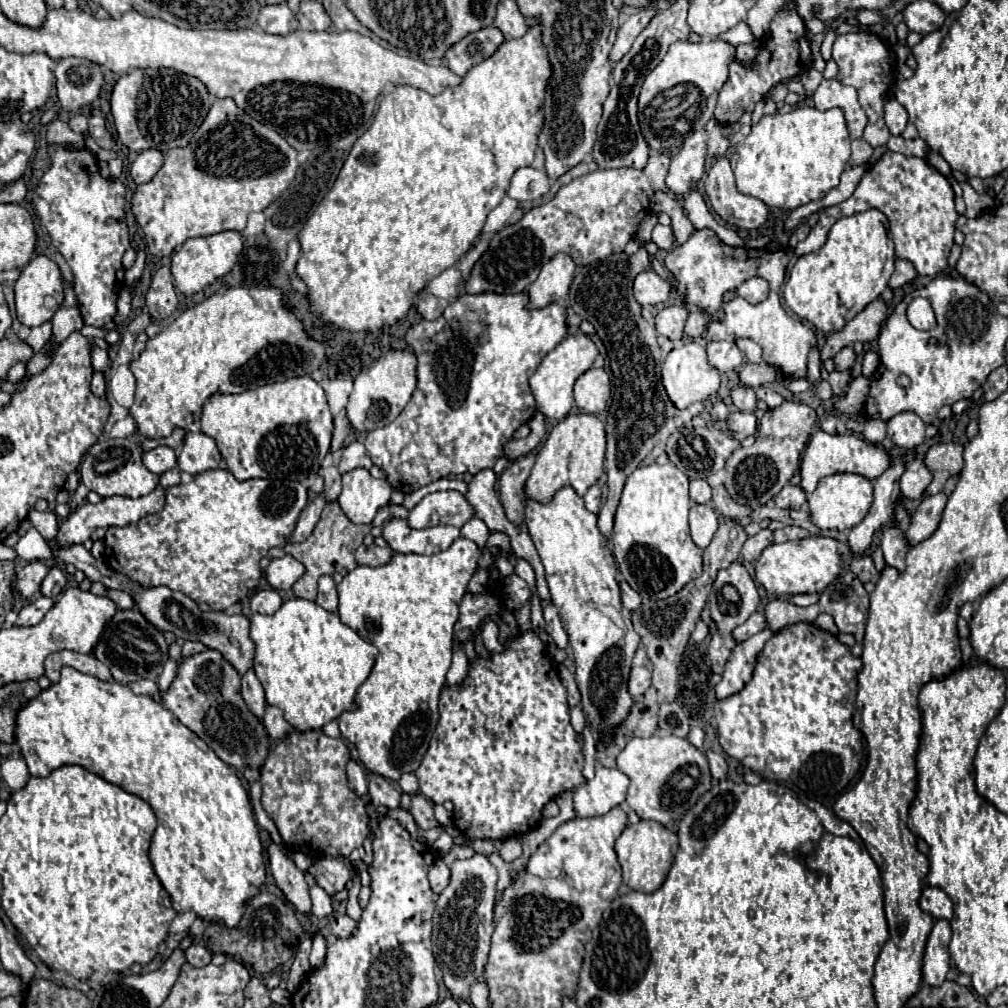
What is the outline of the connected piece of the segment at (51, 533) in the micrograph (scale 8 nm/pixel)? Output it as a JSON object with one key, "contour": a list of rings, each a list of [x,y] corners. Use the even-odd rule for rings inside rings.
{"contour":[[[31,511],[29,515],[33,527],[41,533],[41,537],[45,541],[49,539],[55,539],[57,537],[57,531],[59,531],[59,521],[57,521],[57,515],[53,511],[45,511],[45,513],[39,513],[39,511]]]}

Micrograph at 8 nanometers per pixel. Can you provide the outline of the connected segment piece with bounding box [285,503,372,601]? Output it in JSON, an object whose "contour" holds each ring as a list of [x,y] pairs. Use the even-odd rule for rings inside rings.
{"contour":[[[327,503],[323,513],[321,513],[319,523],[313,529],[313,533],[301,543],[287,543],[285,545],[285,551],[305,565],[305,573],[293,585],[293,593],[301,599],[311,599],[313,601],[317,597],[317,579],[321,575],[333,575],[333,573],[347,575],[351,569],[355,569],[357,563],[355,563],[353,553],[363,543],[363,537],[370,533],[371,528],[370,524],[355,525],[355,523],[351,523],[337,503]]]}

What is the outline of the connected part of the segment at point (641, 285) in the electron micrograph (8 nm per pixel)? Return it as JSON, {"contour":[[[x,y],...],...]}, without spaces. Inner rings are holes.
{"contour":[[[647,269],[635,277],[633,283],[633,297],[639,305],[657,305],[669,297],[671,285],[663,281],[653,269]]]}

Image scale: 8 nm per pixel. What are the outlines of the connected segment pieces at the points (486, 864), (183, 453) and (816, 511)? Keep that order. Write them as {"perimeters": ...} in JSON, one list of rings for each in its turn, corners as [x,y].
{"perimeters":[[[[475,853],[469,859],[457,859],[451,865],[451,883],[439,895],[437,909],[433,915],[433,953],[441,967],[443,981],[453,997],[469,999],[469,987],[477,977],[483,975],[487,961],[493,925],[493,905],[497,869],[491,865],[487,855]]],[[[187,433],[183,439],[183,447],[177,455],[177,467],[191,475],[203,473],[207,469],[217,469],[221,461],[221,453],[211,437],[205,433]]],[[[835,473],[835,475],[823,477],[807,501],[809,501],[811,519],[819,529],[849,531],[857,523],[861,523],[863,517],[867,515],[873,503],[873,485],[869,479],[857,473]]]]}

